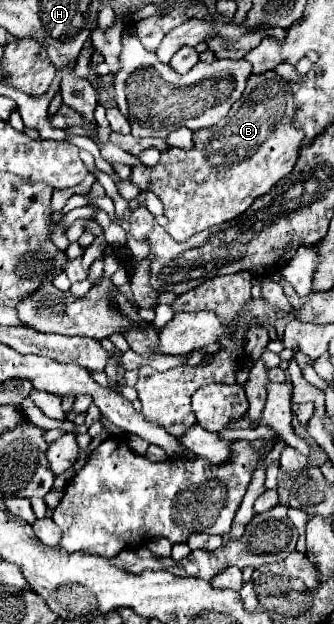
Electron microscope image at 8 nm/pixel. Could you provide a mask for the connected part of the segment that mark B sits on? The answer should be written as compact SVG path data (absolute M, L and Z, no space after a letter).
M275 71L249 75L247 87L241 99L231 107L229 115L223 117L217 125L197 129L193 133L195 147L191 151L171 147L169 151L161 153L161 159L155 167L145 167L145 165L133 167L131 183L137 185L139 189L153 191L161 199L165 207L165 217L169 219L167 233L175 241L183 243L199 231L235 219L237 215L243 215L243 211L253 203L257 195L267 193L279 179L291 173L303 149L303 135L301 131L297 131L297 127L293 127L295 107L291 99L293 99L291 83L279 77Z

